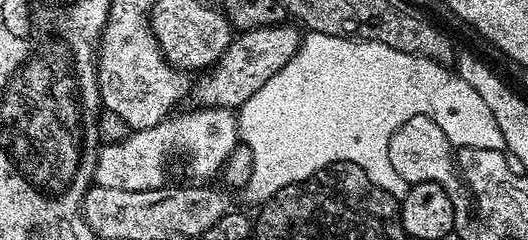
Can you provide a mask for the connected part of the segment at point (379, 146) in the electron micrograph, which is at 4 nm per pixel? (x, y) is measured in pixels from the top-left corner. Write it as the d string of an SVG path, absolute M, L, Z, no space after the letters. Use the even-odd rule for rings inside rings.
M306 31L295 58L291 58L291 62L287 62L287 66L283 66L283 70L279 70L279 74L275 74L275 78L271 78L263 86L259 86L259 90L255 90L255 94L251 94L251 98L247 98L247 102L241 105L237 112L237 125L241 131L241 140L244 147L246 144L247 147L253 148L253 169L250 170L249 181L245 184L246 202L253 204L252 206L260 206L265 201L270 200L279 190L283 190L283 186L298 184L307 178L311 178L319 170L326 168L328 164L342 164L343 162L351 162L355 166L359 166L368 176L372 176L382 188L385 188L387 194L391 194L399 202L404 200L407 185L403 178L399 178L395 166L391 166L389 143L394 130L399 126L403 126L412 116L426 116L434 120L443 131L448 132L449 141L456 148L486 148L496 152L500 152L505 148L503 130L499 130L499 122L495 122L495 114L491 114L487 102L483 102L483 98L479 98L479 93L473 87L467 86L467 82L463 82L463 78L446 65L415 54L403 54L403 50L391 50L391 46L383 46L374 40L349 40L331 34Z

